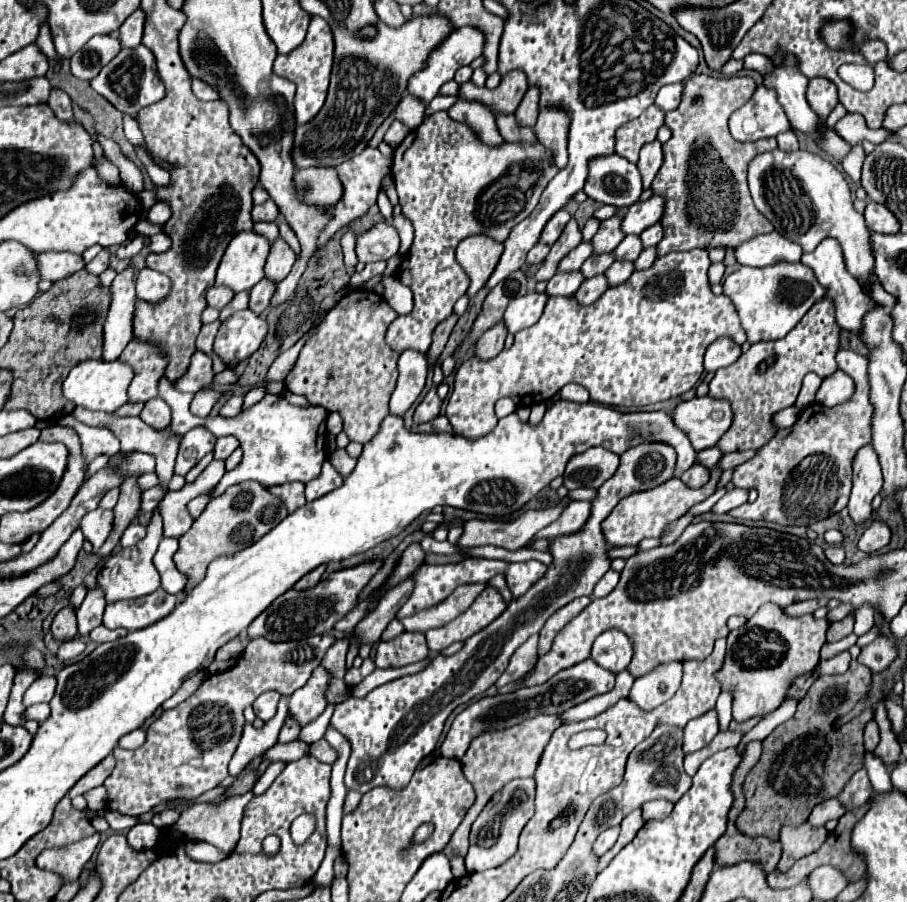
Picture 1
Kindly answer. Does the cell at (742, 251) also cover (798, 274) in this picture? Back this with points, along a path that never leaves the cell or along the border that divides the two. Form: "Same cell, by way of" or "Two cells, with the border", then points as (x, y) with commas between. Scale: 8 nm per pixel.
Two cells, with the border (741, 266), (762, 268), (768, 267), (768, 265), (775, 265), (781, 262), (801, 262)

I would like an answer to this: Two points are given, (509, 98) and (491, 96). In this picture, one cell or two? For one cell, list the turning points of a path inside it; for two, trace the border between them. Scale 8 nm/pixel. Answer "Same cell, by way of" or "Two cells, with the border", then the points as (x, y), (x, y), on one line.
Same cell, by way of (501, 95)

